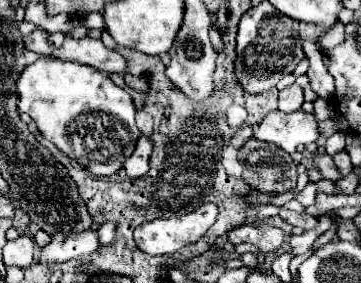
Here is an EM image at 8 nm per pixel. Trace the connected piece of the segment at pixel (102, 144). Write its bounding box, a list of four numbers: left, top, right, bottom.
[16,60,140,176]

